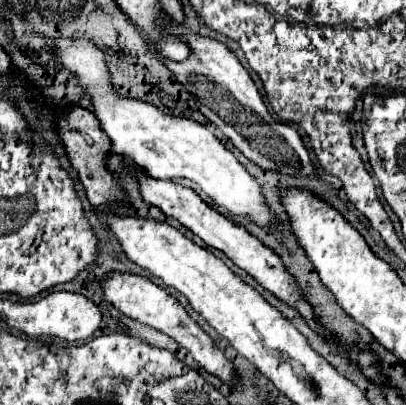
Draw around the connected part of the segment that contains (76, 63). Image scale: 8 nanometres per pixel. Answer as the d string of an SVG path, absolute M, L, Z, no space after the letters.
M62 40L56 58L70 72L74 72L82 86L92 94L94 114L112 140L112 152L128 154L150 178L194 180L218 206L230 210L236 216L250 216L262 228L274 228L274 214L264 204L260 184L206 126L188 118L166 114L154 104L118 96L108 80L110 74L104 62L106 54L90 42Z

